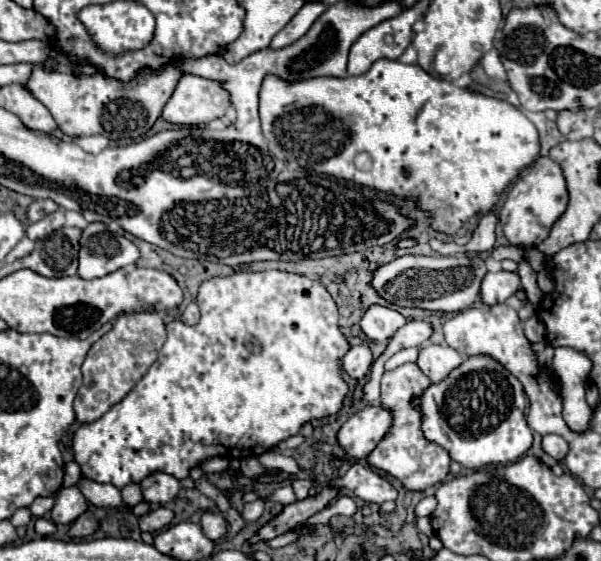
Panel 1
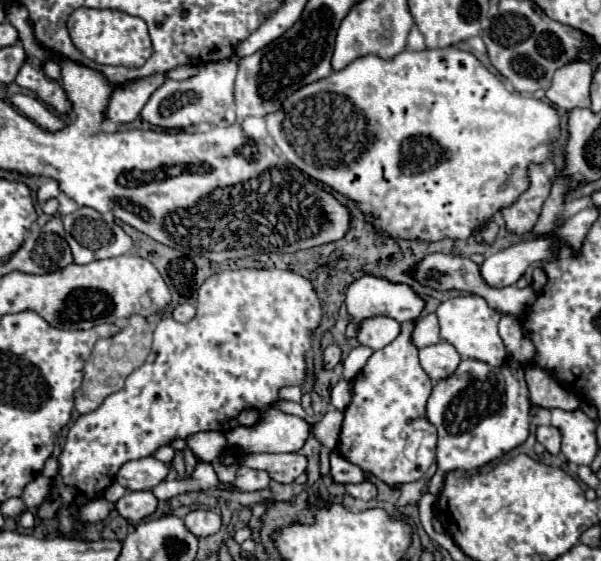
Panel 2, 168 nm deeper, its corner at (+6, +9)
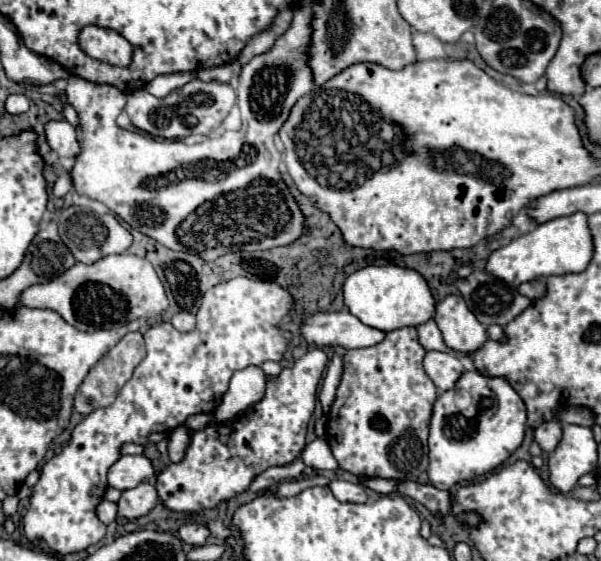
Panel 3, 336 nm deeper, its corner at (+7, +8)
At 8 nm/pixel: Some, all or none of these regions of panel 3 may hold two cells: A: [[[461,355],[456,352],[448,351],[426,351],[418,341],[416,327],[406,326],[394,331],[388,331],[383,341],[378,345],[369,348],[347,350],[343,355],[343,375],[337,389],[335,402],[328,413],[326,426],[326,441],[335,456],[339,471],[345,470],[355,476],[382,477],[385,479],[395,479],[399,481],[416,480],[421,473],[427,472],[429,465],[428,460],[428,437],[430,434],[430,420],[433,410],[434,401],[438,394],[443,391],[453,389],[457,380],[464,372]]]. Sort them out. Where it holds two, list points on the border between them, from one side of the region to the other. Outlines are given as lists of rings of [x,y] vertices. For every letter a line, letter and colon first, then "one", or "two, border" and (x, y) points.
A: two, border (426, 351), (422, 367), (439, 392)

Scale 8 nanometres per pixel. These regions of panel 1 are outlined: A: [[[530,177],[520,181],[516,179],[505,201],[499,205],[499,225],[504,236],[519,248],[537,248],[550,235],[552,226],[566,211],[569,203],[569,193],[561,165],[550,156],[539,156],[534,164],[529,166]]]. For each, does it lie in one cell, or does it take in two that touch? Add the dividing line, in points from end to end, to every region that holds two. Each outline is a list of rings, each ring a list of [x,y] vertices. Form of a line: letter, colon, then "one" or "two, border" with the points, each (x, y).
A: one

